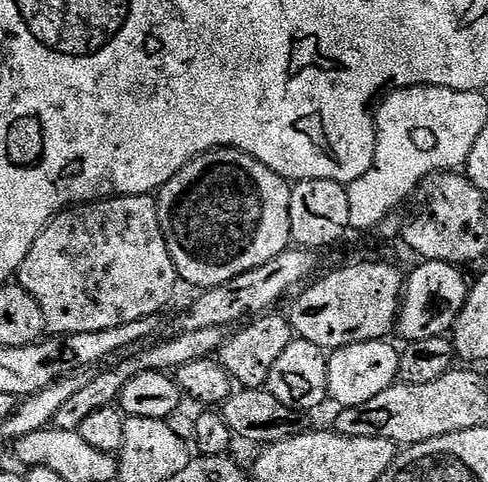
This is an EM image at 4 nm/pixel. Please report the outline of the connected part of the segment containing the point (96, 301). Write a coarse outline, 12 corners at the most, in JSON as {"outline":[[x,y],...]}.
{"outline":[[156,199],[75,204],[17,275],[51,336],[172,305]]}

